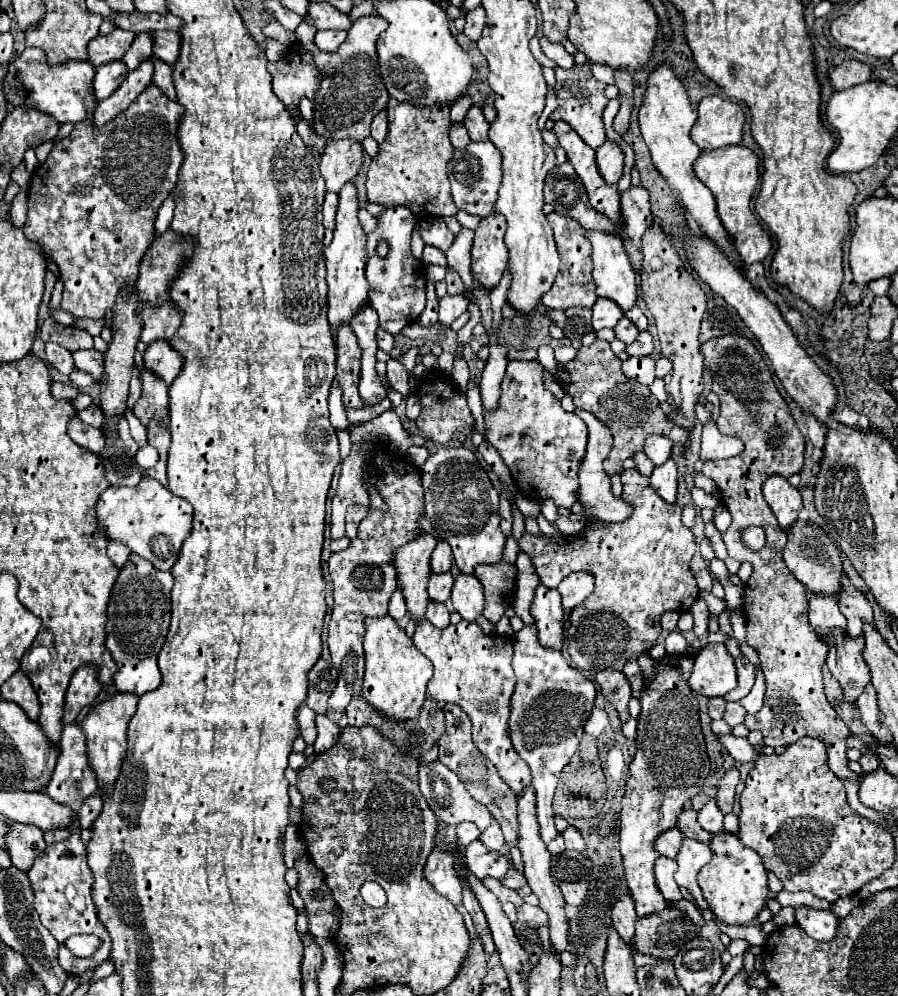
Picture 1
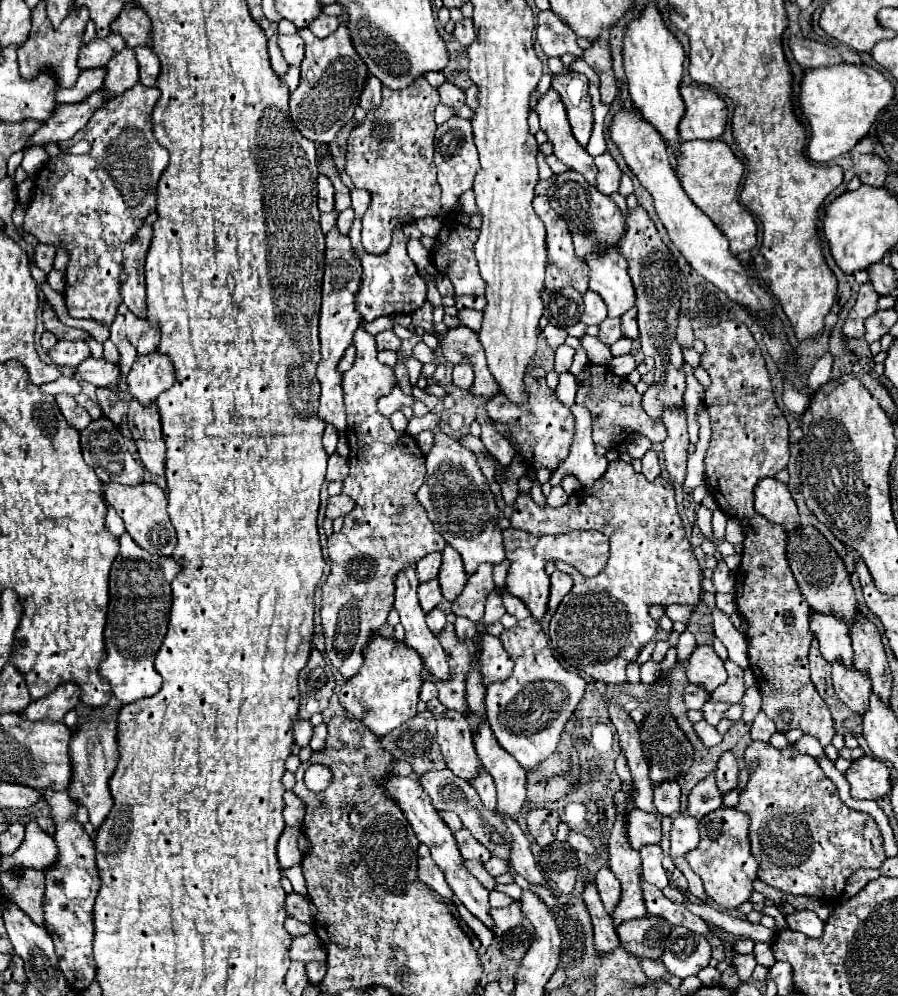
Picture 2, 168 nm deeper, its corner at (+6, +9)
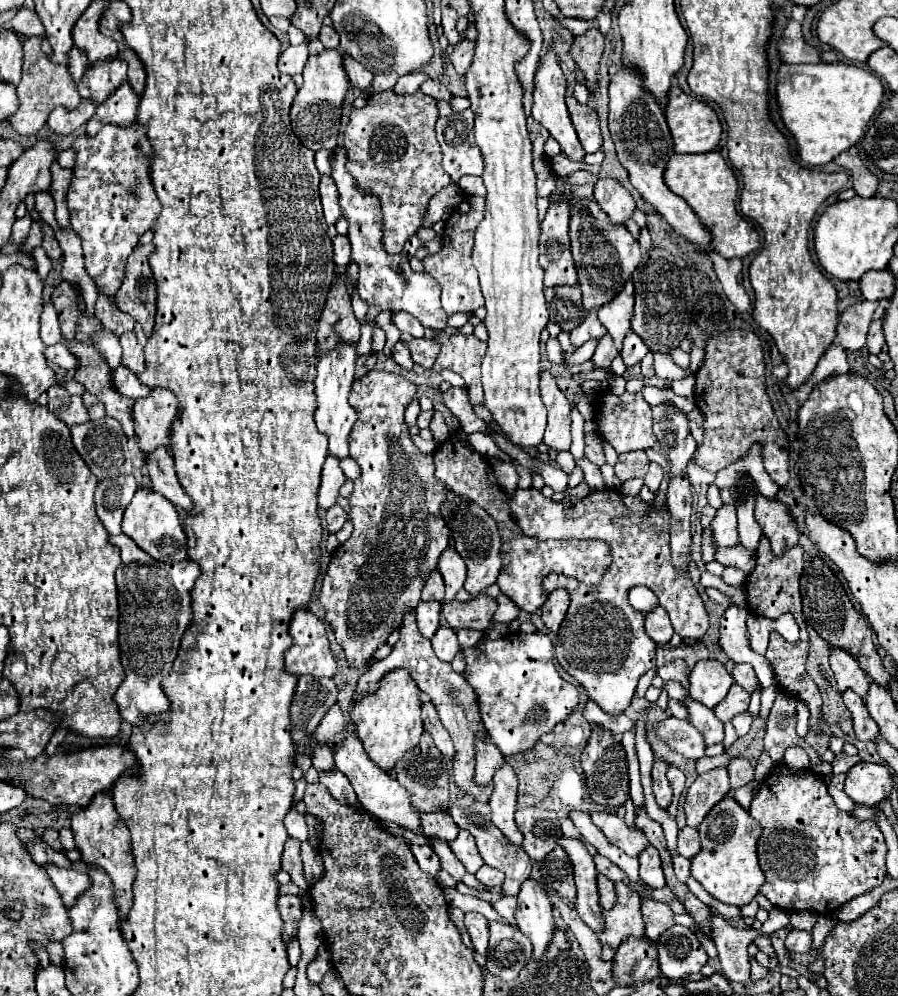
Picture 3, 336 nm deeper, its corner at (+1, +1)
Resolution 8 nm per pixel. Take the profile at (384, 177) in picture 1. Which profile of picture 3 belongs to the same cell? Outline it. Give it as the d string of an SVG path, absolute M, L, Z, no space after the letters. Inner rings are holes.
M393 90L371 94L367 106L353 110L345 128L343 146L347 148L347 170L357 184L379 198L383 210L385 248L399 254L403 244L419 230L429 200L451 184L441 166L441 148L435 138L435 120L439 118L435 100L421 90L397 96Z

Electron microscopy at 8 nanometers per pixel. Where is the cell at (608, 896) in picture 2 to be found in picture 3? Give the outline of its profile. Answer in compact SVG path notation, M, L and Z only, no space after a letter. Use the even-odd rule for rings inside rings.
M599 874L597 876L597 888L599 888L599 904L601 904L601 908L603 910L609 910L609 908L613 908L613 902L615 902L615 884L609 880L609 878L605 878L603 874Z

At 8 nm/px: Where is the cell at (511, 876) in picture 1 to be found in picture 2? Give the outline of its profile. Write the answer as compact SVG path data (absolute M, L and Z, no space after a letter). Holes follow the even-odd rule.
M490 858L486 864L484 864L484 868L488 870L488 874L490 876L502 876L502 874L506 874L508 870L510 870L510 866L508 866L508 862L506 860L502 860L502 858Z

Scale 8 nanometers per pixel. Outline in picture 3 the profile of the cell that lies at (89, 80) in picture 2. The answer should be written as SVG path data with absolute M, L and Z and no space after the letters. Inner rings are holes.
M81 100L79 108L75 108L73 112L65 110L65 108L57 108L49 114L47 118L47 126L53 134L59 134L59 136L69 136L71 132L75 132L79 126L87 124L87 120L95 114L95 104L89 102L89 100Z

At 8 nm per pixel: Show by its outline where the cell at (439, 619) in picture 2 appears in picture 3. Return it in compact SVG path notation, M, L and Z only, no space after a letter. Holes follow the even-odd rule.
M441 626L435 632L435 636L431 638L431 644L433 644L433 650L435 650L437 658L439 660L445 660L445 662L451 662L455 658L455 654L459 652L455 630L453 628L447 628L447 626Z

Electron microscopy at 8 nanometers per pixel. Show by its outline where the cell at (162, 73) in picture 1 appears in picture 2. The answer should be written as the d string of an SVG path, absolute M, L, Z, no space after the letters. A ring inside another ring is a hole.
M136 46L134 48L138 64L140 64L140 82L146 86L156 86L156 78L160 74L160 60L156 58L150 46Z

